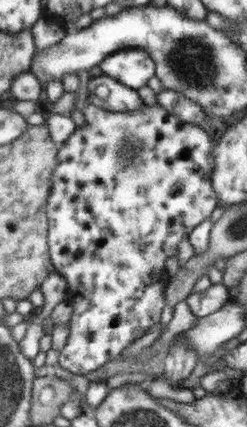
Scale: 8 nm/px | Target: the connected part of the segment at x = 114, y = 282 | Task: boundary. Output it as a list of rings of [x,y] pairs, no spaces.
[[[158,101],[155,105],[145,105],[141,110],[136,110],[131,114],[125,114],[113,110],[108,110],[88,102],[81,111],[85,118],[85,124],[73,133],[69,140],[59,145],[60,165],[52,176],[52,194],[48,200],[48,218],[50,220],[49,244],[50,254],[56,271],[60,273],[69,283],[68,298],[71,303],[70,335],[68,343],[63,350],[59,351],[58,362],[62,368],[76,374],[83,375],[93,370],[105,366],[109,360],[120,358],[119,354],[129,348],[133,342],[137,342],[141,336],[147,334],[151,326],[161,322],[161,314],[166,305],[165,284],[141,284],[141,282],[159,282],[165,278],[165,264],[171,256],[180,253],[180,242],[195,230],[202,222],[209,219],[213,210],[220,203],[216,190],[213,186],[212,172],[216,162],[213,154],[215,144],[213,138],[200,128],[181,121],[176,114],[167,112]]]

